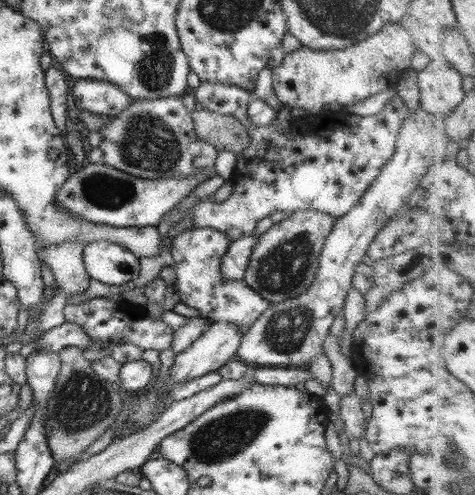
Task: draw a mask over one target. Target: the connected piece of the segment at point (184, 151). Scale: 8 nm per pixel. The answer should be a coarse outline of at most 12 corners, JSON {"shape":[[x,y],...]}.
{"shape":[[179,96],[105,119],[105,166],[183,180],[213,166]]}

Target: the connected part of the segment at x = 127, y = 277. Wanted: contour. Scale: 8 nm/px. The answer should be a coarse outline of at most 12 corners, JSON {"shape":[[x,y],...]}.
{"shape":[[101,239],[83,246],[89,278],[109,286],[140,271],[135,255]]}

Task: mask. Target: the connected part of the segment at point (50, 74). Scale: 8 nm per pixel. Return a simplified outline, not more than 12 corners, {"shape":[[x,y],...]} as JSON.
{"shape":[[49,66],[44,71],[50,114],[55,127],[64,133],[67,81]]}

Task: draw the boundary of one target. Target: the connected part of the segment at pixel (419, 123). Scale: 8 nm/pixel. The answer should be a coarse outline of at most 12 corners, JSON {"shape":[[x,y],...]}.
{"shape":[[407,114],[391,158],[335,219],[311,286],[270,303],[241,362],[301,369],[371,239],[453,151],[445,115]]}

